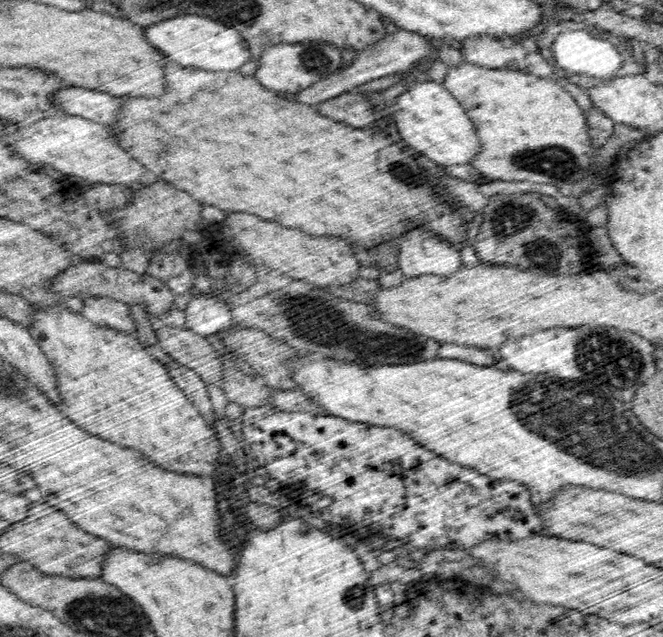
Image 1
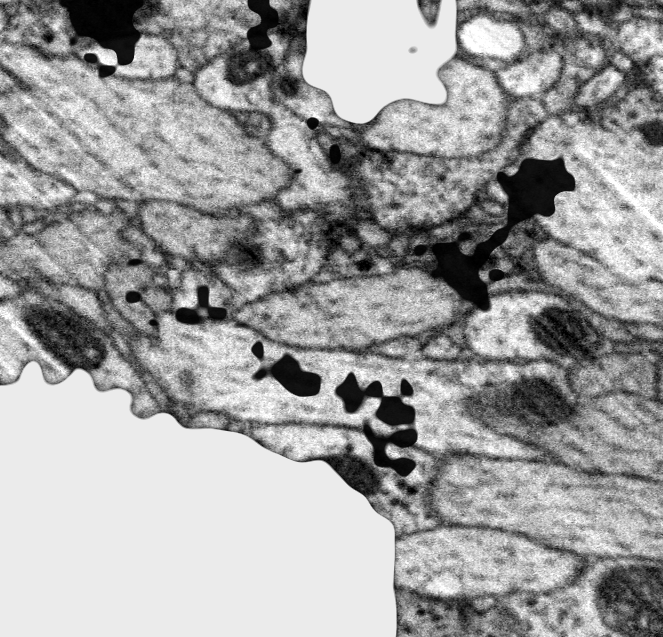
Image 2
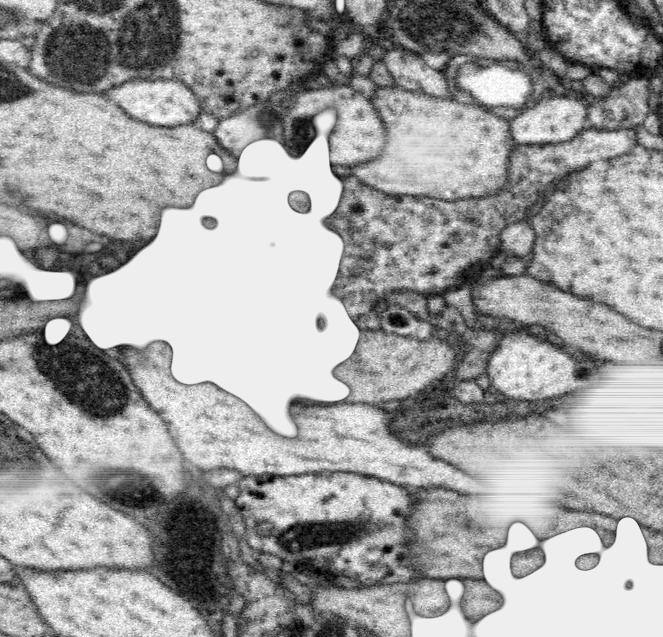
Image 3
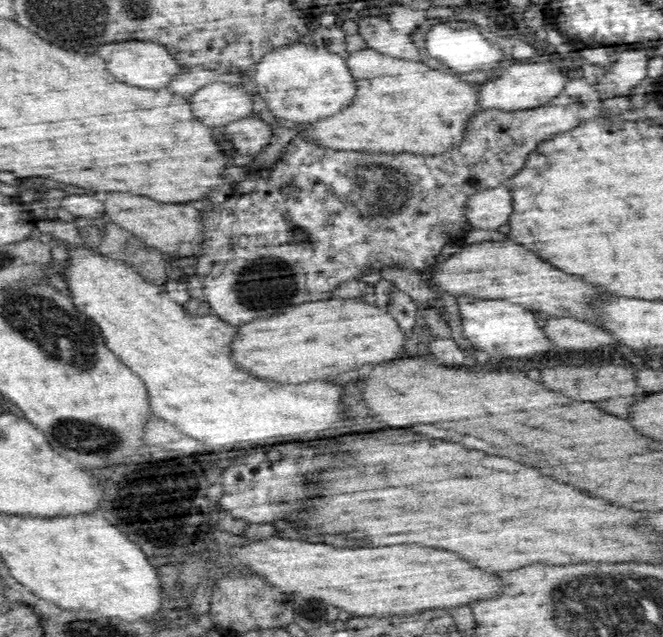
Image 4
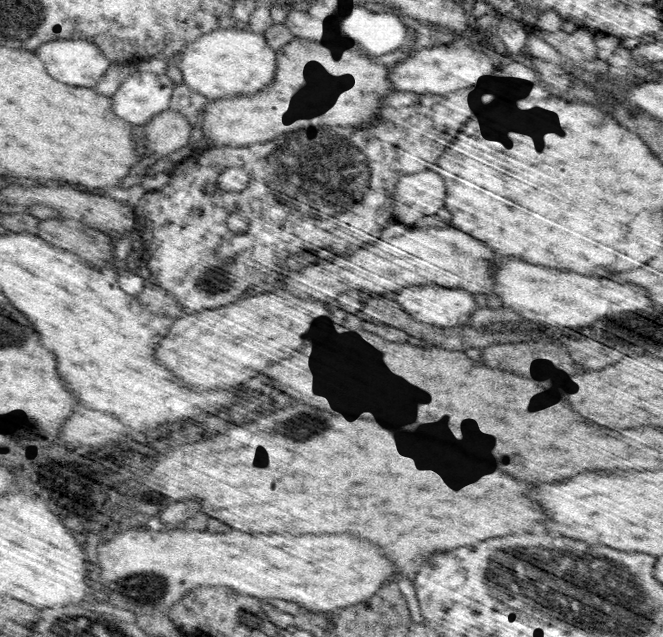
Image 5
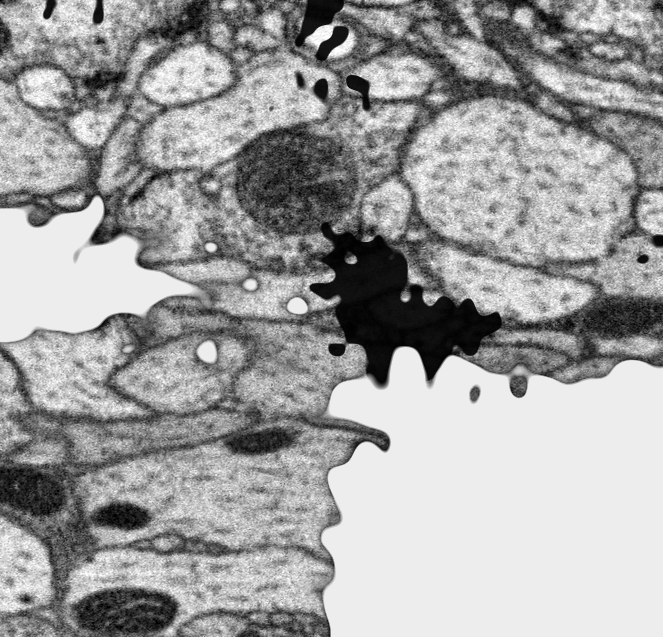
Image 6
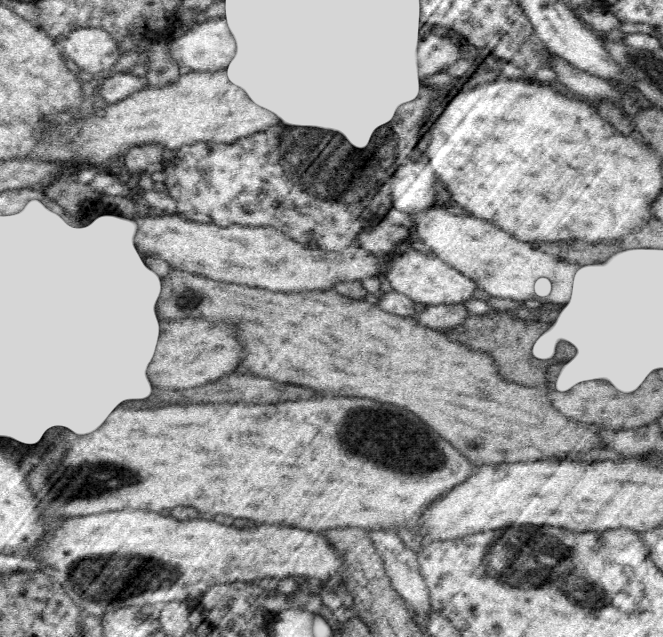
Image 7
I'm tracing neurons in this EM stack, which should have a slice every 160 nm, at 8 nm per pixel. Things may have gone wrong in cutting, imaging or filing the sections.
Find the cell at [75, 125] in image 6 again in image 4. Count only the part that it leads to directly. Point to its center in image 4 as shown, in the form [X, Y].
[218, 104]

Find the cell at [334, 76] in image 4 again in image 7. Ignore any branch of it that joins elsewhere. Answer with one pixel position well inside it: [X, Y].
[216, 45]

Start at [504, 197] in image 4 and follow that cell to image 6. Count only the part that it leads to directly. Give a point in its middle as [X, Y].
[386, 212]

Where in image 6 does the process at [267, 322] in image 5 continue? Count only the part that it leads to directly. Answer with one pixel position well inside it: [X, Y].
[189, 375]

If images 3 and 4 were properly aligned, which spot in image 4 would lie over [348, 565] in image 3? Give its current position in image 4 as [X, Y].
[335, 533]

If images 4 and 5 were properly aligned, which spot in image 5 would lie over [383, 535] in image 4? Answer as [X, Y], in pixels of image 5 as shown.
[343, 525]

